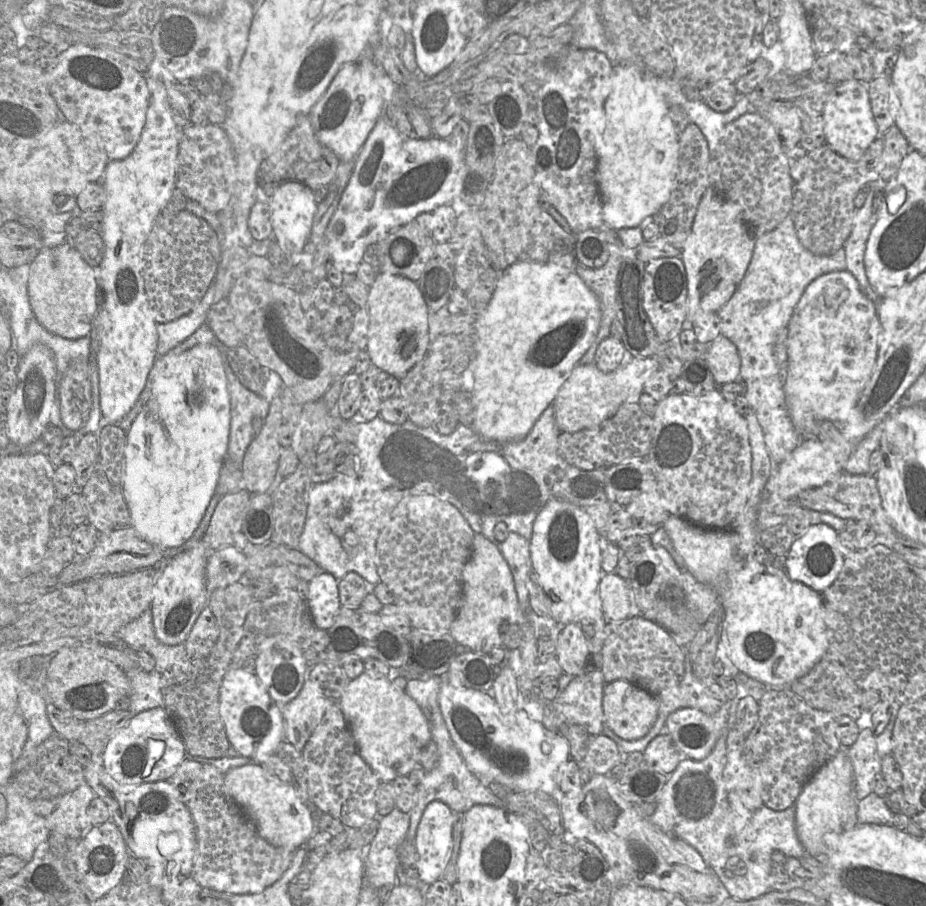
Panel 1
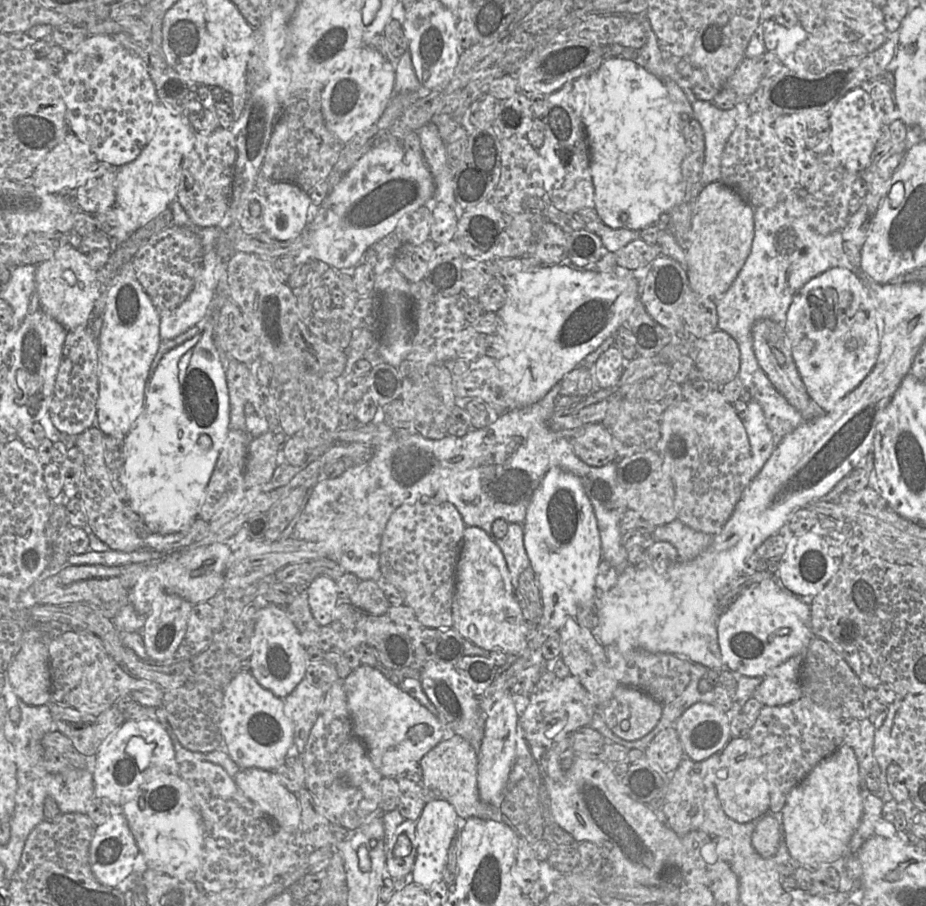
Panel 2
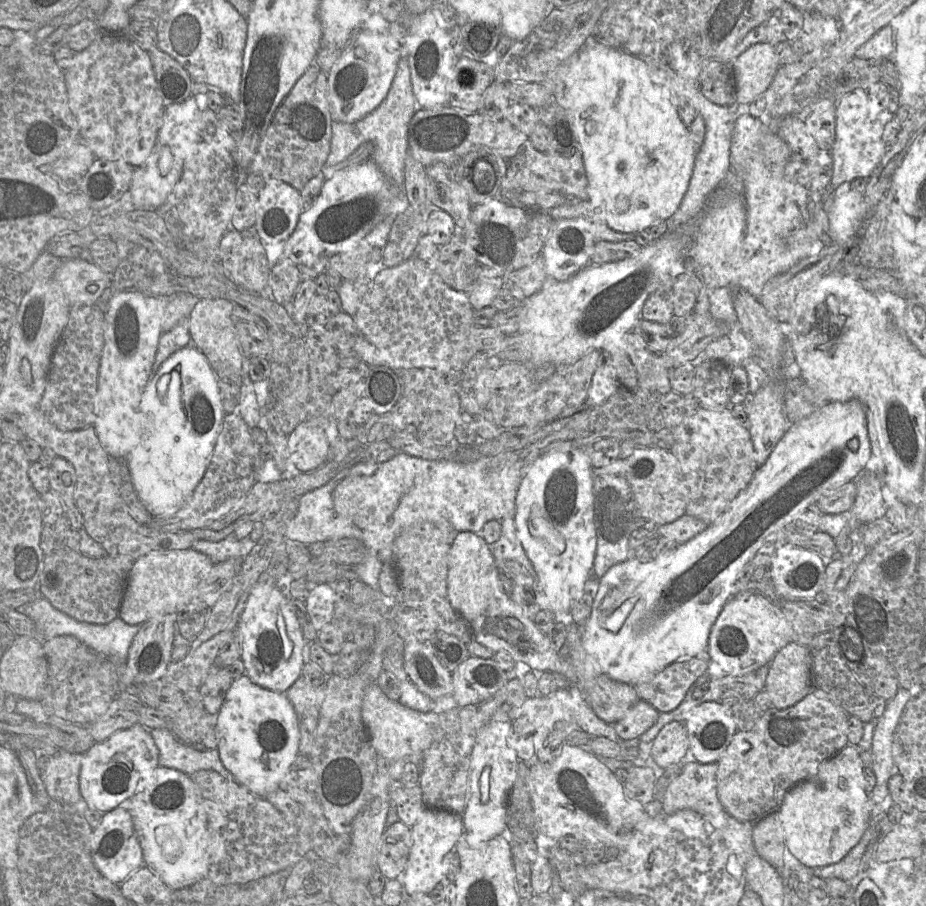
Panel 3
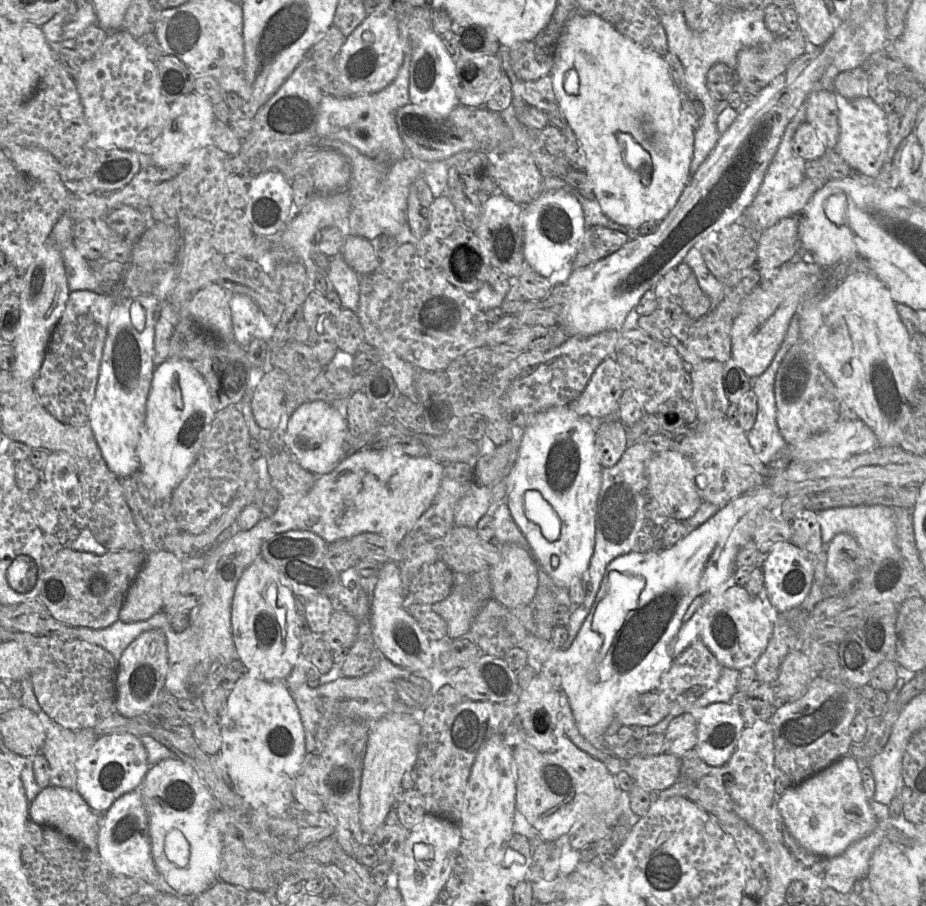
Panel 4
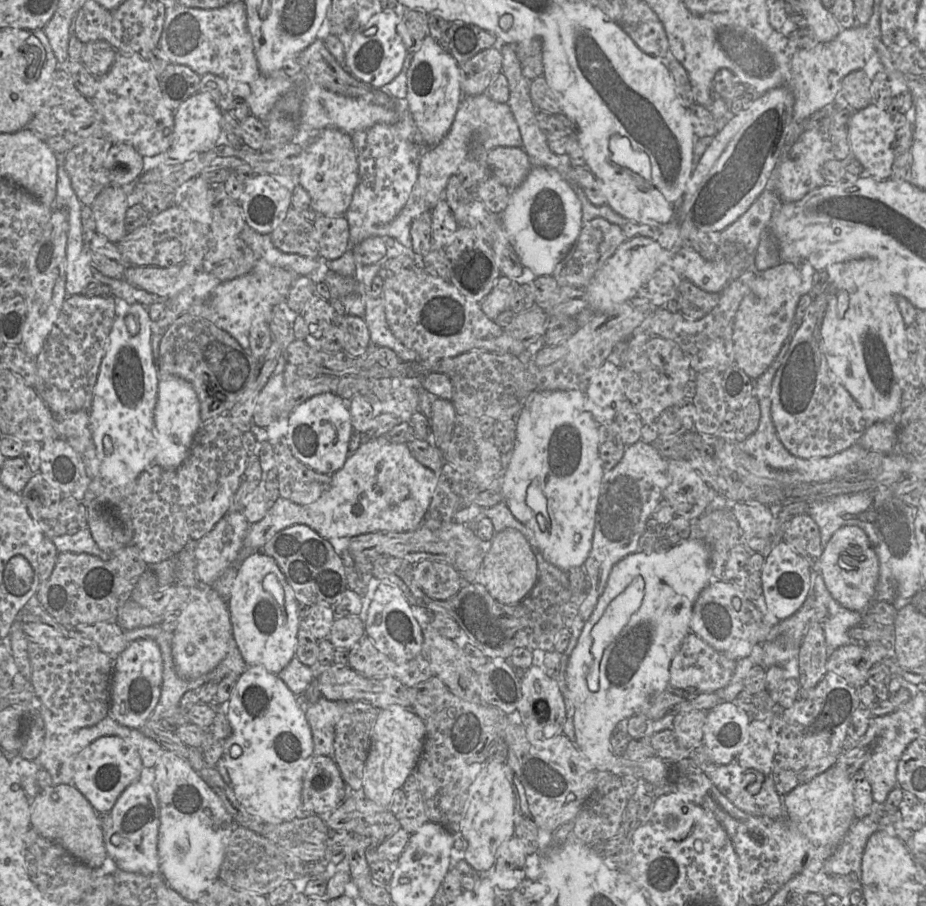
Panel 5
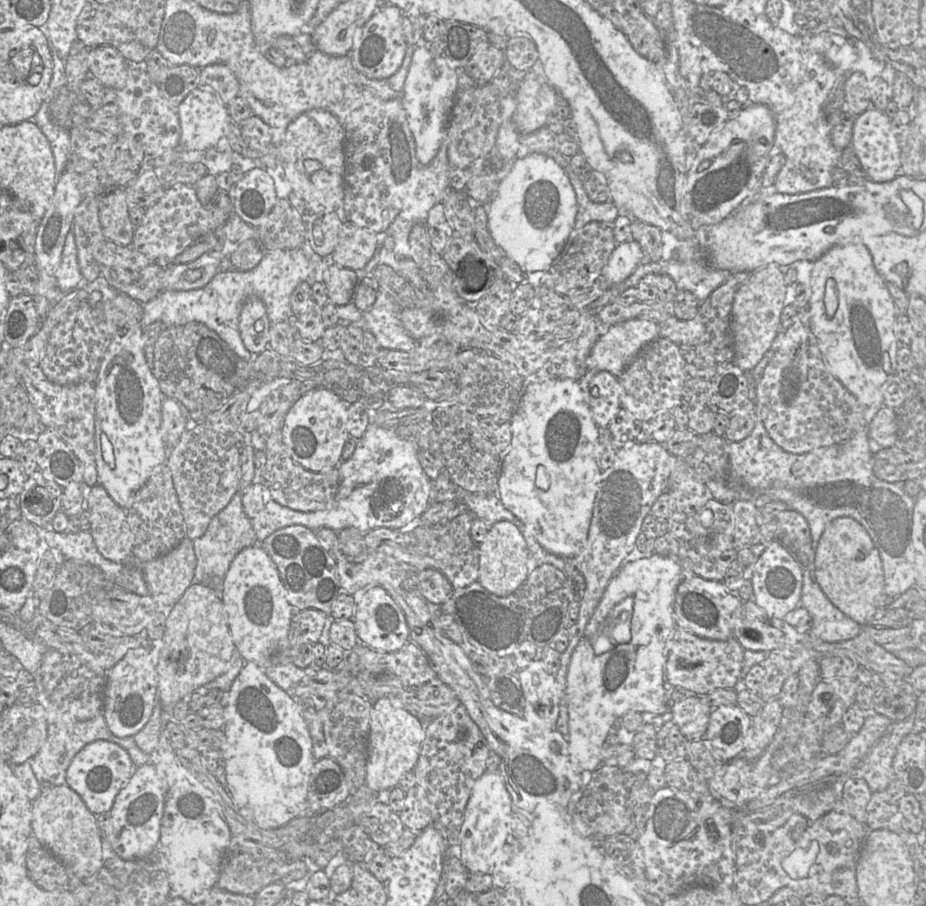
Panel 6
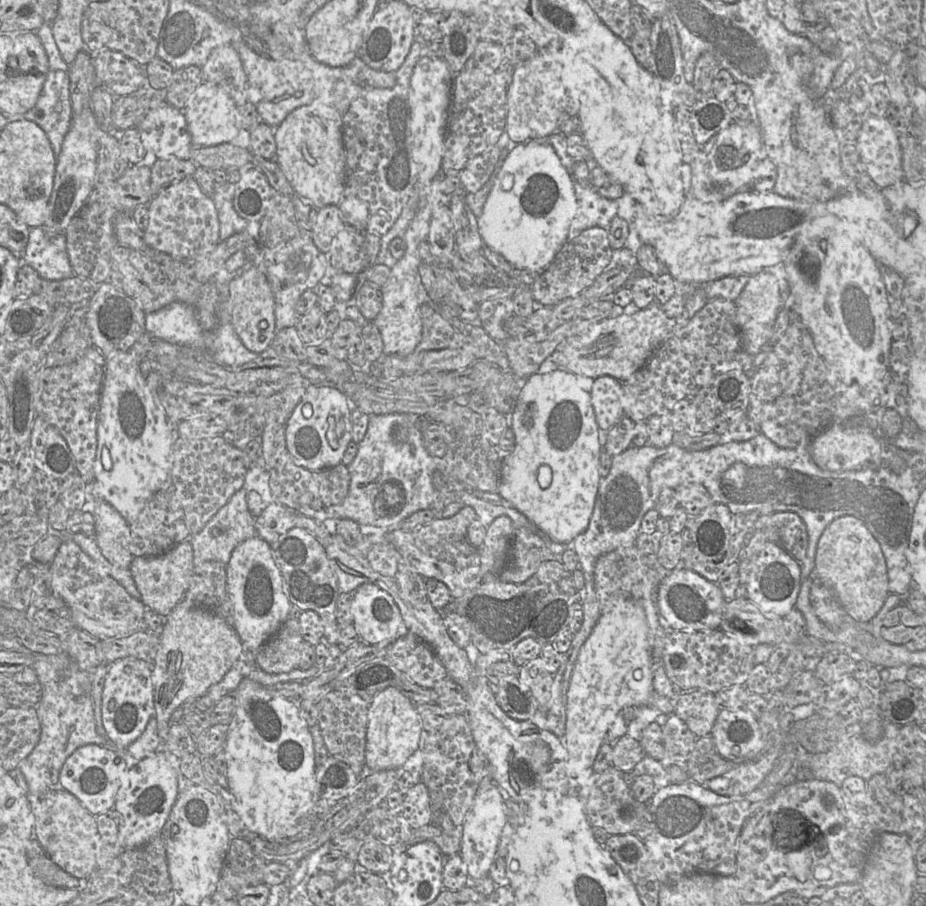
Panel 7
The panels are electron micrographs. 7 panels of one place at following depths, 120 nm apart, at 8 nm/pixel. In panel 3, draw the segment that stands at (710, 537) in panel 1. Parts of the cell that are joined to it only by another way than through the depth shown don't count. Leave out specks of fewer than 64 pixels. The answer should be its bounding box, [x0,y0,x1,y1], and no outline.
[707,591,793,676]

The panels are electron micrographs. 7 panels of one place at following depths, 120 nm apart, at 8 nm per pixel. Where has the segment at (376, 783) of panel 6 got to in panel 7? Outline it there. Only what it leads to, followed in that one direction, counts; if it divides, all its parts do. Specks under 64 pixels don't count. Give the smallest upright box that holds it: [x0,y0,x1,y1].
[365,687,422,771]

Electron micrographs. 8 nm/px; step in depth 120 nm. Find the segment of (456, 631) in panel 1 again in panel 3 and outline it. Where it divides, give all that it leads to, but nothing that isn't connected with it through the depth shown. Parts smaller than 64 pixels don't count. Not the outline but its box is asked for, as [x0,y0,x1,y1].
[447,531,575,686]

